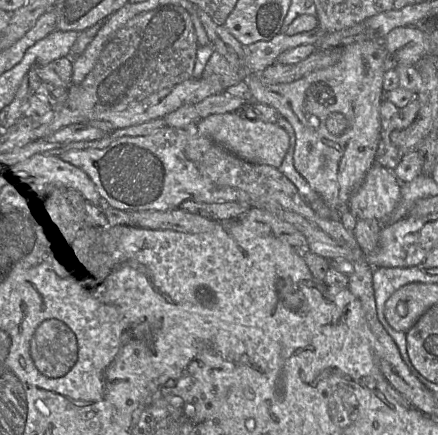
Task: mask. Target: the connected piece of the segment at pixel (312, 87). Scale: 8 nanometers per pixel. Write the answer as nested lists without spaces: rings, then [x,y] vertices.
[[[382,40],[355,42],[338,48],[342,48],[342,55],[336,64],[311,72],[295,82],[266,84],[257,74],[245,80],[253,101],[273,107],[292,126],[296,138],[294,167],[330,208],[332,218],[341,215],[341,209],[348,207],[350,196],[376,163],[381,130],[379,108],[384,98],[382,83],[386,72],[386,48]]]

